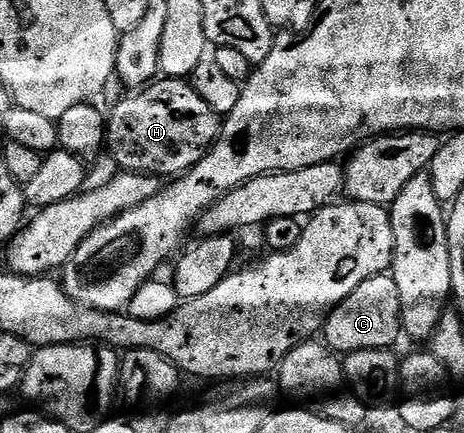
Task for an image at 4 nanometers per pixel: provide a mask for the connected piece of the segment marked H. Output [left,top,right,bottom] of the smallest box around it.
[105,79,221,179]

